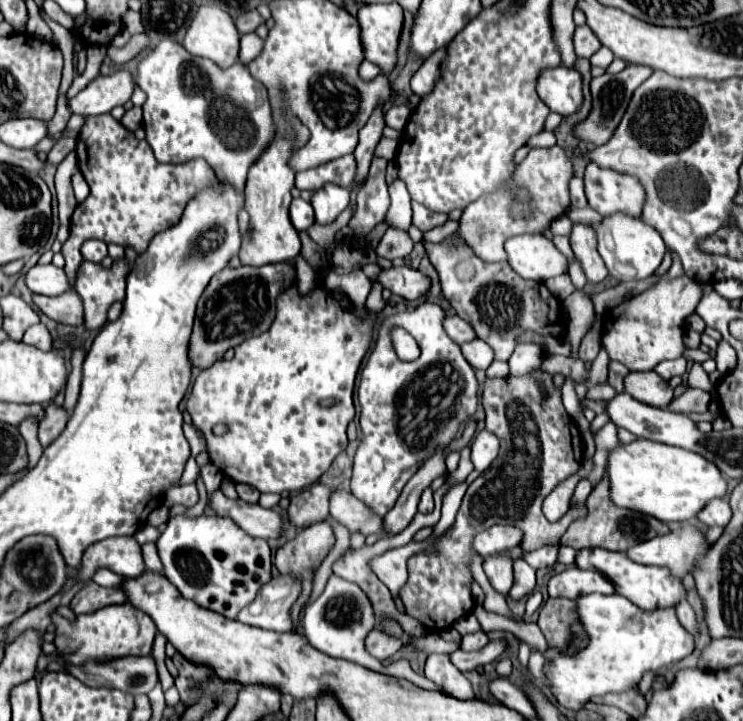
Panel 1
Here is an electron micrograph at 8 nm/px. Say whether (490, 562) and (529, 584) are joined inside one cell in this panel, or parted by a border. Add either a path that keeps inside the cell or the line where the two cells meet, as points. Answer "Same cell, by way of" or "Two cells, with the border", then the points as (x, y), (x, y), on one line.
Two cells, with the border (508, 597), (509, 591), (511, 590), (511, 587), (514, 583), (513, 565), (515, 564), (516, 558)

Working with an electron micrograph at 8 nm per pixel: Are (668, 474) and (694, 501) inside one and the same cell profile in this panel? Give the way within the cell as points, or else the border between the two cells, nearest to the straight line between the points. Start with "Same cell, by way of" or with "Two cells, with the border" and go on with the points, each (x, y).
Same cell, by way of (694, 494)

